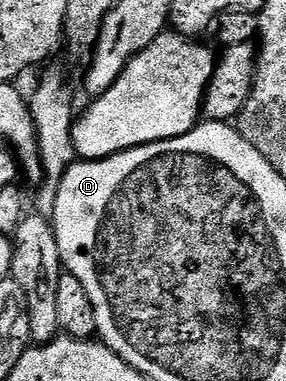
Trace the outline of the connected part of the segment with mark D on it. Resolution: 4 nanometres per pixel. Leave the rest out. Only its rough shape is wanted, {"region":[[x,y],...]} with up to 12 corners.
{"region":[[165,150],[76,160],[53,194],[62,265],[81,280],[100,339],[117,312],[93,262],[95,232],[117,184]]}

